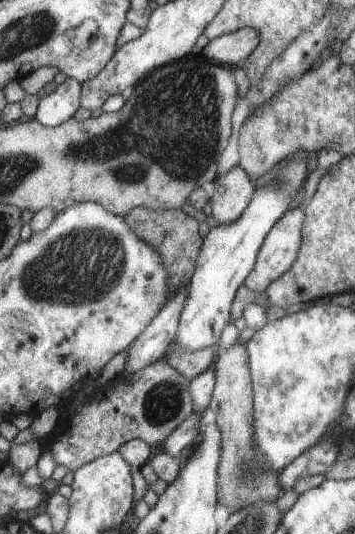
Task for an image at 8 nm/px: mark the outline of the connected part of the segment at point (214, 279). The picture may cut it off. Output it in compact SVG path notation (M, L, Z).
M299 151L277 161L277 165L283 167L279 175L281 183L255 189L255 197L240 219L231 225L217 224L209 230L200 247L196 270L189 280L189 293L173 345L179 345L185 351L201 351L219 343L225 325L231 321L231 305L237 287L241 287L241 283L247 281L248 275L255 269L261 246L264 245L269 230L287 213L290 203L309 175L308 156L307 151Z

